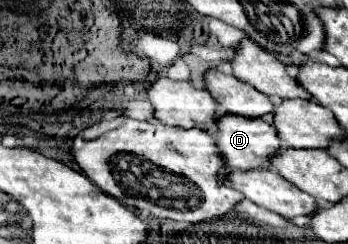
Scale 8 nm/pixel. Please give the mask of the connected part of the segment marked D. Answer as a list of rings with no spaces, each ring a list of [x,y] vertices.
[[[219,116],[217,118],[217,148],[223,156],[223,162],[235,170],[251,168],[269,168],[267,156],[281,148],[273,124],[263,118],[245,118],[245,116]]]

